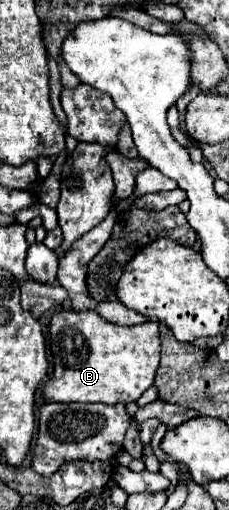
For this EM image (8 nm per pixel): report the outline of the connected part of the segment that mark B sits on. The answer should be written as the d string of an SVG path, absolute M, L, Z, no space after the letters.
M59 311L49 323L49 349L53 373L43 385L47 401L85 401L85 403L133 403L151 385L159 367L161 341L159 323L119 327L105 323L95 311Z

